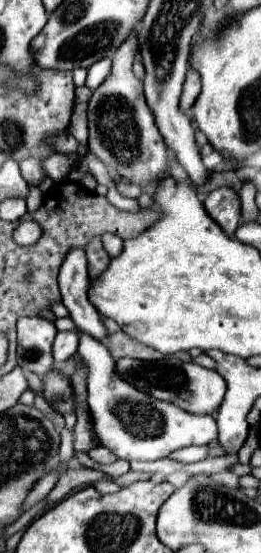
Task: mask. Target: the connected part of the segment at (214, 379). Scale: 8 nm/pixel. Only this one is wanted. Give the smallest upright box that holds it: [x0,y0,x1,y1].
[116,357,226,415]

